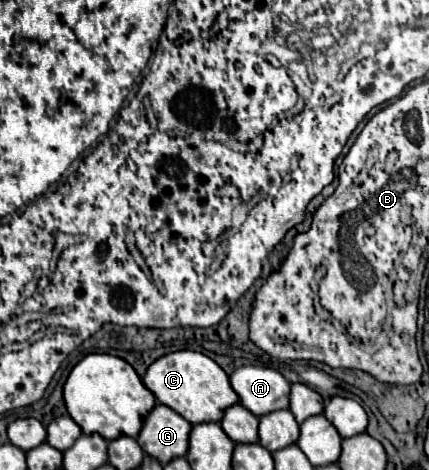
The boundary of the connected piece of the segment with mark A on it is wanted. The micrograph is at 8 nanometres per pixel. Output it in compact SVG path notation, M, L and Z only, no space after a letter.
M240 366L232 376L230 384L254 416L264 416L274 410L288 408L290 382L272 368L264 366Z

